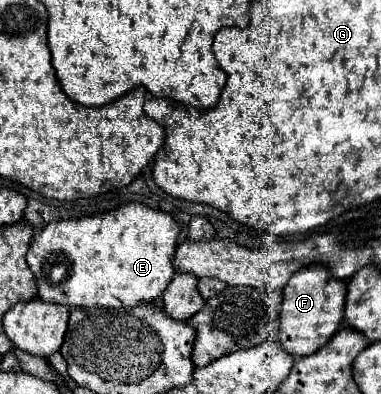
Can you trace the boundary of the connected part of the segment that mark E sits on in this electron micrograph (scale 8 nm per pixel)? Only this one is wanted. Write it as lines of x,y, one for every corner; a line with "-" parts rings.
130,202
104,214
50,222
34,234
26,262
34,274
38,298
44,302
68,308
132,308
142,302
154,302
170,284
174,276
172,254
178,234
180,224
172,214

